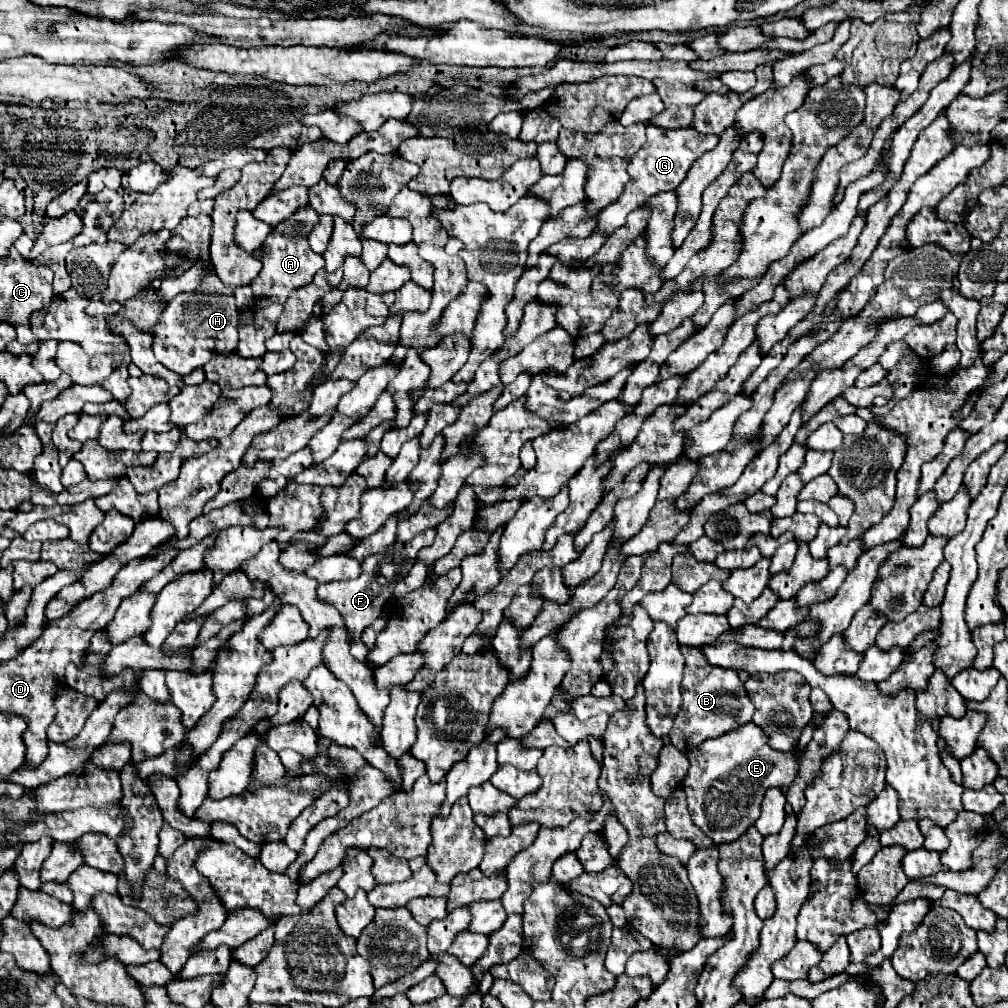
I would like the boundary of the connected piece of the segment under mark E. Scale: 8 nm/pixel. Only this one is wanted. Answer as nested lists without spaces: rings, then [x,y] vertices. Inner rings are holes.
[[[754,723],[736,727],[718,739],[706,739],[702,747],[688,753],[690,769],[682,779],[682,789],[688,797],[688,811],[694,825],[702,829],[714,845],[736,841],[760,815],[760,803],[770,787],[790,783],[798,775],[800,757],[792,757],[794,751],[780,753],[768,745],[766,735]]]

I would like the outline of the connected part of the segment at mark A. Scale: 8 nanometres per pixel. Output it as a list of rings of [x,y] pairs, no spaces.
[[[306,207],[294,213],[290,221],[274,227],[266,243],[262,245],[266,251],[266,259],[262,259],[262,269],[254,279],[254,283],[250,283],[250,289],[256,299],[272,299],[276,303],[284,303],[294,289],[308,285],[314,279],[314,275],[324,267],[322,255],[310,251],[310,245],[306,239],[308,233],[314,229],[316,221],[318,221],[316,211],[312,207]]]

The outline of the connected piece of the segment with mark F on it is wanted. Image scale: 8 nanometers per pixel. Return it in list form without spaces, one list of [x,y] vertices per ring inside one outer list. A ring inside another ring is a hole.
[[[426,529],[420,535],[416,535],[414,539],[410,539],[408,543],[394,543],[390,547],[386,547],[388,553],[378,553],[378,555],[370,555],[364,559],[362,563],[362,575],[358,579],[352,581],[332,581],[332,583],[322,583],[318,587],[318,599],[326,599],[326,603],[334,605],[340,615],[344,617],[344,625],[348,629],[350,635],[350,653],[354,659],[364,661],[366,659],[366,645],[362,643],[360,635],[362,631],[380,617],[384,603],[392,597],[392,585],[398,583],[398,579],[402,579],[410,567],[414,565],[414,559],[418,557],[418,551],[422,547],[428,547],[436,537],[436,529]]]

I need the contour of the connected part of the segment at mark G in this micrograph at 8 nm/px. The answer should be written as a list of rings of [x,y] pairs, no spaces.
[[[648,125],[646,127],[646,143],[638,149],[638,153],[632,155],[628,175],[630,181],[626,183],[622,195],[614,201],[614,205],[604,207],[602,215],[598,215],[598,227],[596,231],[602,231],[604,235],[612,235],[618,227],[626,223],[626,215],[640,207],[650,195],[656,195],[658,191],[672,191],[676,189],[682,179],[686,177],[692,163],[702,157],[706,151],[710,151],[714,145],[718,145],[716,135],[702,135],[690,129],[658,129]]]

